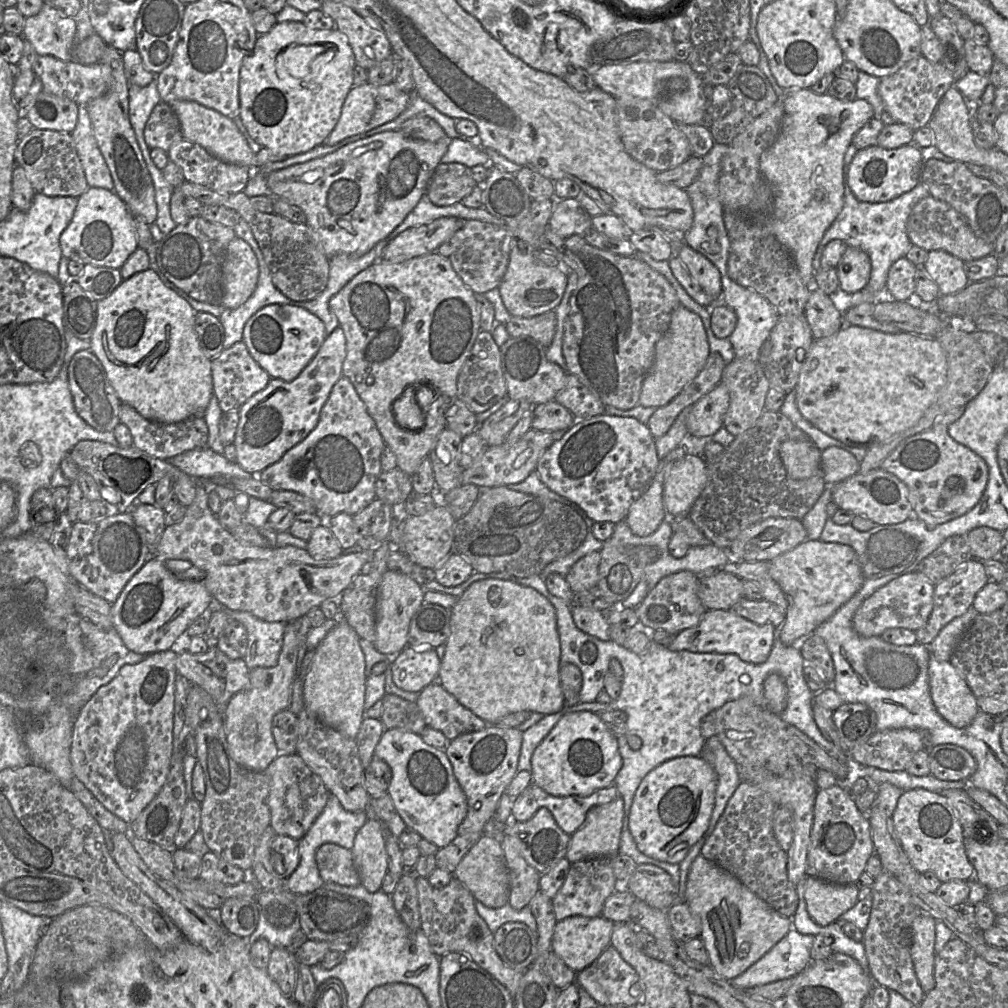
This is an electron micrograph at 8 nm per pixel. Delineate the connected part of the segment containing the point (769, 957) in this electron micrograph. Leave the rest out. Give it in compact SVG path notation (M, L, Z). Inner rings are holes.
M791 929L762 958L731 981L740 989L762 986L797 976L812 962L815 936Z

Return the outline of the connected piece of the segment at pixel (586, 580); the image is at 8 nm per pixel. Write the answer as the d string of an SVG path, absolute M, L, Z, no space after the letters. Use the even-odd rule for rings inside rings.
M593 551L572 565L565 578L573 593L597 586L600 560L600 551Z

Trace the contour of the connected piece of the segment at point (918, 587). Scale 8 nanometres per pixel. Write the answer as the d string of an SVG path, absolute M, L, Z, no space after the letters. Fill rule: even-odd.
M917 571L901 575L862 603L853 617L853 627L863 637L881 636L890 628L906 628L915 632L925 626L932 613L934 590L935 585Z

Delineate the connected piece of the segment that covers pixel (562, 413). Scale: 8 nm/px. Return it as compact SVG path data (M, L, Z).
M555 400L532 408L531 428L540 431L567 430L576 421L571 412Z

